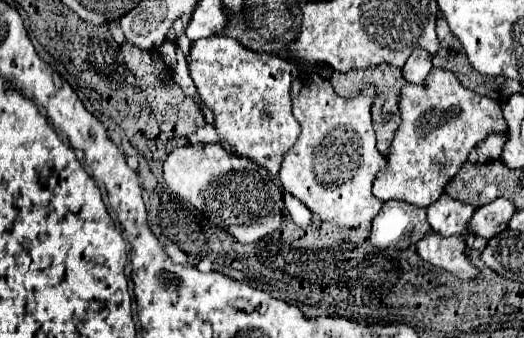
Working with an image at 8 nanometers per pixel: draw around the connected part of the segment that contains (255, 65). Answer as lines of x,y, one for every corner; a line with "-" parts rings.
209,36
193,42
191,56
191,78
205,104
215,112
219,142
233,144
237,154
277,174
283,154
301,132
299,122
291,114
289,98
291,82
299,74
297,66
273,54
251,52
229,36

